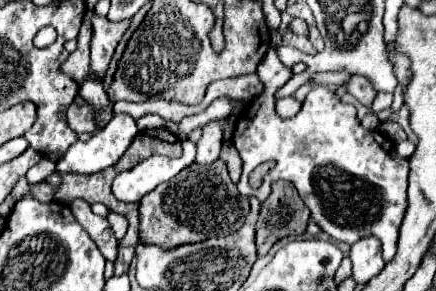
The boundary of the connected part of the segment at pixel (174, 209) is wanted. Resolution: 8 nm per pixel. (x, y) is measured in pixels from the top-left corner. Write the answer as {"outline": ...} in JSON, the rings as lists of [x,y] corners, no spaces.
{"outline":[[[216,160],[210,166],[192,164],[140,200],[140,236],[144,244],[156,244],[160,248],[176,248],[212,236],[228,236],[244,224],[248,210],[248,198],[240,196],[222,160]]]}

